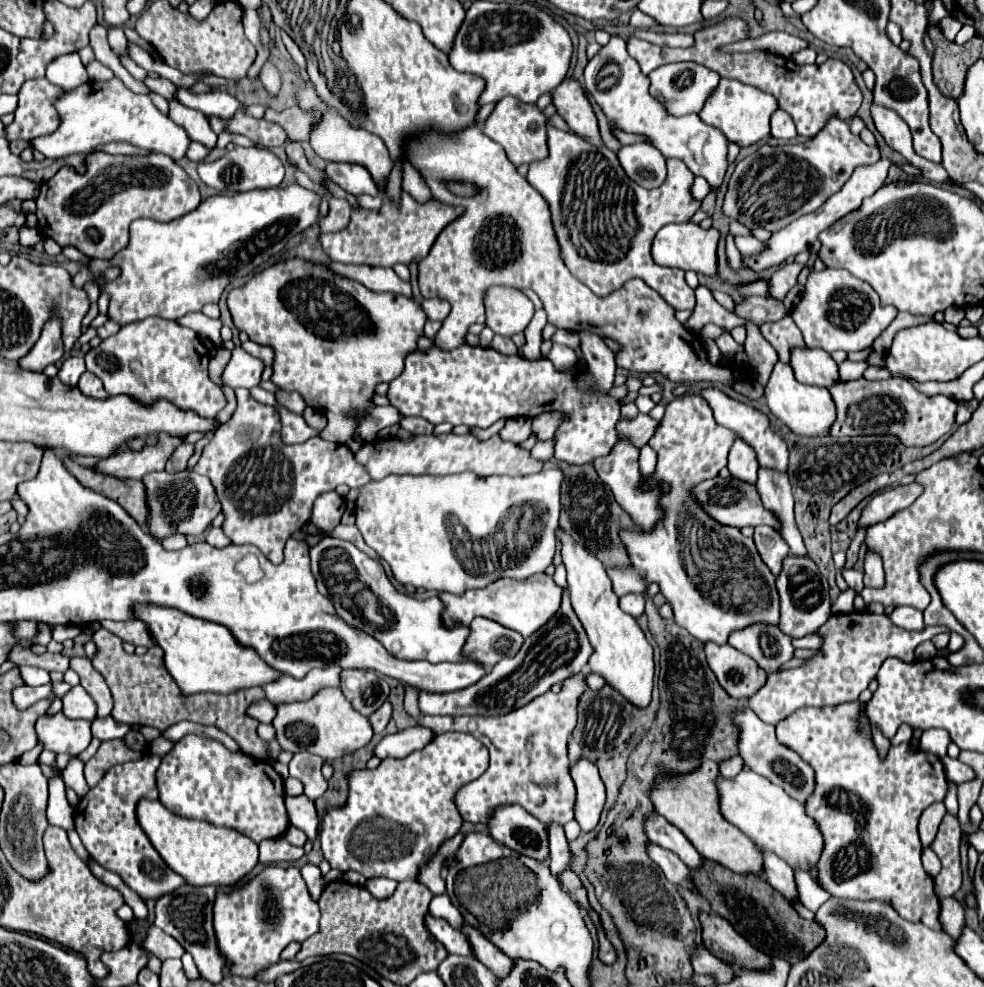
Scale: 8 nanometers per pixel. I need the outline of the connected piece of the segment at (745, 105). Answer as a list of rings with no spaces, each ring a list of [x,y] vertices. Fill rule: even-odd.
[[[722,78],[720,84],[716,86],[716,90],[712,92],[712,96],[708,96],[708,100],[698,116],[706,124],[720,128],[728,140],[738,142],[740,146],[748,146],[748,144],[756,144],[758,140],[764,140],[770,136],[770,116],[776,108],[778,108],[778,104],[776,104],[774,96],[760,92],[758,88],[746,86],[742,82]]]

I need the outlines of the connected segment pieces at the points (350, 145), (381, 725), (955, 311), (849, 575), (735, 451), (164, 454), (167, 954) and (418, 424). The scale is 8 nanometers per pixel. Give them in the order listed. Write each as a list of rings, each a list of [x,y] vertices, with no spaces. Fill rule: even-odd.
[[[306,80],[304,82],[304,88],[300,86],[298,90],[298,104],[300,108],[318,108],[322,112],[322,120],[316,124],[316,128],[312,130],[310,134],[310,144],[312,148],[316,150],[316,154],[324,160],[336,160],[336,162],[356,162],[356,164],[362,164],[370,170],[374,182],[378,186],[384,184],[388,172],[392,170],[392,160],[388,156],[388,150],[384,146],[384,142],[378,138],[378,136],[372,136],[370,132],[364,132],[364,130],[354,130],[338,112],[332,112],[328,110],[320,98],[316,96],[312,84]]]
[[[384,702],[382,708],[378,708],[378,710],[370,716],[370,722],[372,722],[372,728],[374,728],[376,734],[382,734],[382,732],[384,732],[386,724],[390,722],[390,716],[392,716],[392,706],[390,706],[390,702]]]
[[[952,306],[947,308],[944,312],[944,319],[946,322],[951,323],[958,327],[961,320],[965,318],[965,312],[962,307]]]
[[[844,570],[842,572],[842,576],[844,576],[844,580],[846,580],[846,584],[852,588],[852,590],[856,590],[856,592],[860,592],[860,588],[864,588],[864,584],[862,584],[862,572],[858,572],[858,570]]]
[[[740,438],[730,448],[728,470],[730,470],[730,474],[734,478],[744,480],[748,484],[756,484],[756,474],[758,474],[756,452],[744,440],[740,440]]]
[[[158,436],[156,446],[144,446],[138,451],[123,447],[110,458],[96,462],[94,470],[104,476],[142,480],[150,472],[164,470],[166,460],[174,452],[174,448],[180,444],[180,440],[182,438]]]
[[[152,930],[146,940],[144,940],[144,946],[154,954],[158,956],[160,960],[166,960],[166,958],[180,958],[184,954],[184,948],[172,938],[168,936],[166,932],[162,930]],[[158,932],[158,934],[154,934]]]
[[[406,416],[400,420],[400,428],[408,430],[410,434],[432,434],[434,432],[434,424],[430,424],[424,418],[418,416]]]

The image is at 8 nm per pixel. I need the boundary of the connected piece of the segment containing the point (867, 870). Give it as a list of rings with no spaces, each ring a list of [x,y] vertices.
[[[848,702],[848,704],[824,706],[824,708],[802,708],[802,710],[796,710],[792,716],[788,716],[786,720],[780,720],[776,724],[776,736],[778,736],[778,740],[782,744],[788,744],[788,748],[796,750],[816,770],[816,792],[808,798],[806,812],[808,812],[808,816],[816,816],[816,822],[820,824],[820,830],[824,832],[824,852],[822,852],[822,858],[820,858],[820,864],[818,864],[818,882],[831,896],[854,898],[854,900],[880,900],[880,902],[892,906],[904,920],[922,922],[924,926],[928,926],[932,930],[944,932],[942,922],[940,922],[940,902],[938,902],[938,896],[934,892],[932,878],[922,868],[922,860],[920,860],[922,842],[918,838],[918,818],[924,812],[924,808],[928,808],[934,802],[944,802],[944,798],[946,798],[948,780],[944,776],[944,768],[940,772],[940,766],[942,764],[940,764],[940,760],[934,754],[926,754],[926,752],[920,752],[920,750],[918,752],[910,752],[908,750],[908,744],[892,746],[890,752],[888,752],[888,756],[886,756],[886,760],[880,760],[878,754],[876,754],[874,742],[866,734],[862,734],[858,730],[856,718],[858,718],[858,708],[860,706],[862,704],[858,704],[858,702]]]

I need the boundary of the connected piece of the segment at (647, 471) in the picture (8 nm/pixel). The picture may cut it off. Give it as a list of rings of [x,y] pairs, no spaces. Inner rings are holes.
[[[646,444],[646,446],[640,450],[640,474],[642,474],[642,476],[654,476],[654,470],[656,470],[654,450]]]

